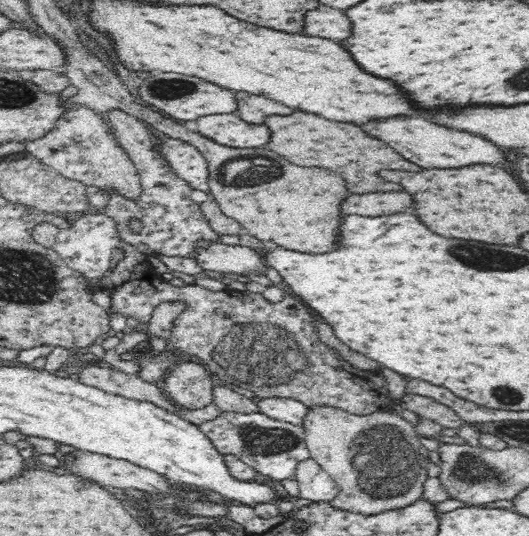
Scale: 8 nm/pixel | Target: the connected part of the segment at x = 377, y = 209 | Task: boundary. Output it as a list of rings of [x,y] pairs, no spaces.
[[[390,191],[390,193],[366,193],[366,195],[348,195],[340,205],[338,209],[346,215],[390,215],[394,211],[406,211],[406,213],[414,213],[410,211],[410,195],[402,193],[402,191]]]

